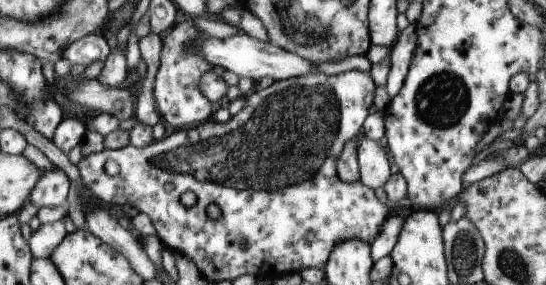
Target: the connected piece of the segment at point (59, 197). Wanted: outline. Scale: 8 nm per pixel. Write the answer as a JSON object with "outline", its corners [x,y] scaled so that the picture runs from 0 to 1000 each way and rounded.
{"outline":[[[106,586],[75,600],[68,639],[55,674],[51,705],[68,733],[73,726],[103,726],[117,719],[125,677],[126,628]]]}

